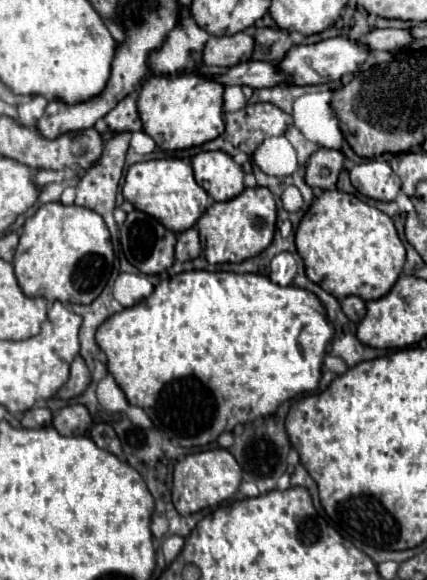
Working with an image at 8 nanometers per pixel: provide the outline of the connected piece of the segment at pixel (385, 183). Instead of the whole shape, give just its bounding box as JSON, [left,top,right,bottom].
[350,161,400,201]

